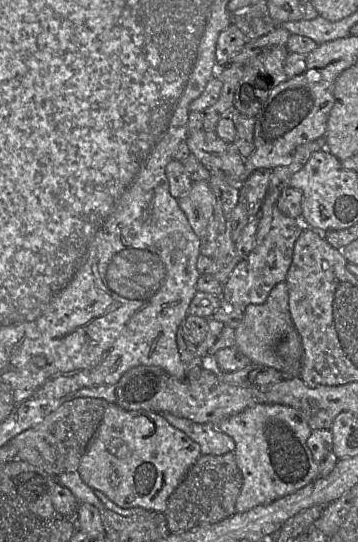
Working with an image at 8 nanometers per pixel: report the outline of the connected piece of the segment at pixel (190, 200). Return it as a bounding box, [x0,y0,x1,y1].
[178,181,214,237]

